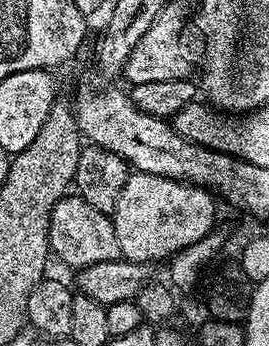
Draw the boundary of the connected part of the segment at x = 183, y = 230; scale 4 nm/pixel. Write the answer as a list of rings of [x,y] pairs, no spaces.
[[[132,173],[121,188],[113,211],[120,255],[129,262],[144,264],[155,264],[158,258],[170,259],[179,250],[212,232],[214,201],[212,191],[204,187],[156,174]]]

